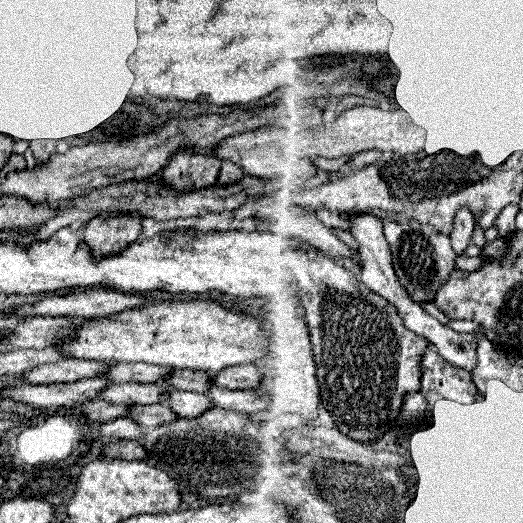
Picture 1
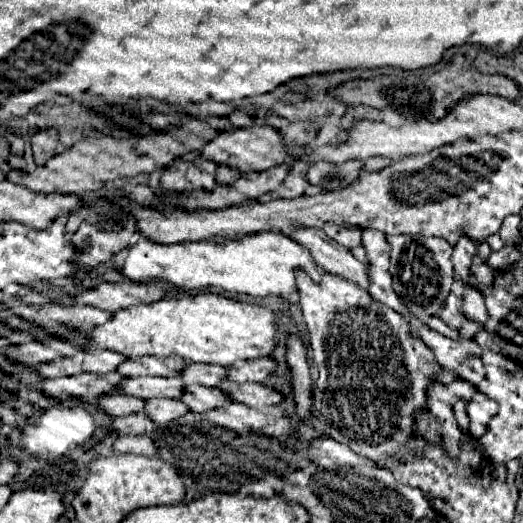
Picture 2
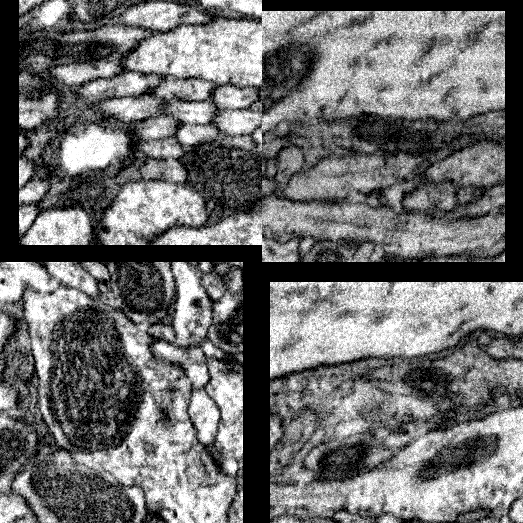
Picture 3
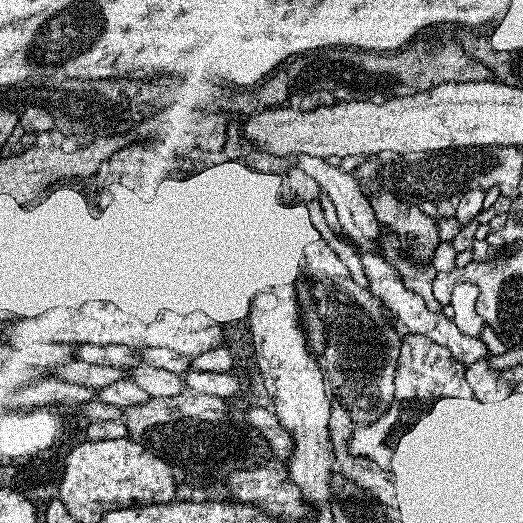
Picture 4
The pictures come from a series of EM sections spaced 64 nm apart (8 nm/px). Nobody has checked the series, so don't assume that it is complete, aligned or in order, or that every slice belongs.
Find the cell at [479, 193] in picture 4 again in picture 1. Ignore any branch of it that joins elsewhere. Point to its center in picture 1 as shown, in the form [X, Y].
[461, 238]

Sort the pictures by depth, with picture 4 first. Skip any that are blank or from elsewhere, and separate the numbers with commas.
4, 1, 2, 3

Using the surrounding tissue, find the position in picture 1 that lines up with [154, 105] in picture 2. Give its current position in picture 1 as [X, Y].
[154, 112]

